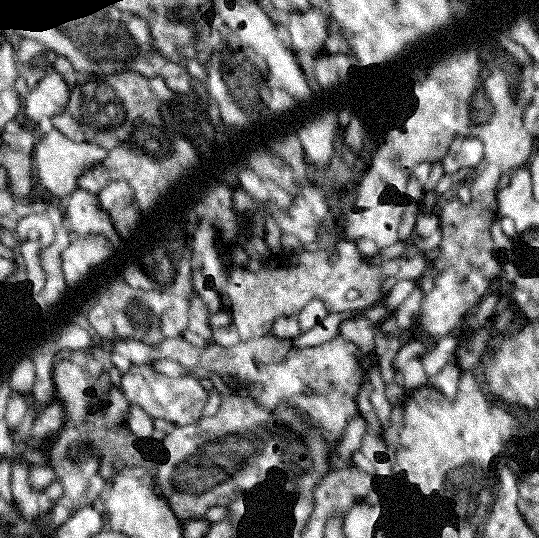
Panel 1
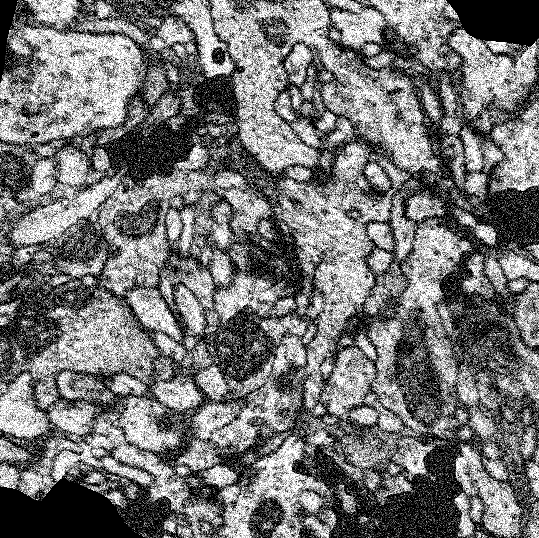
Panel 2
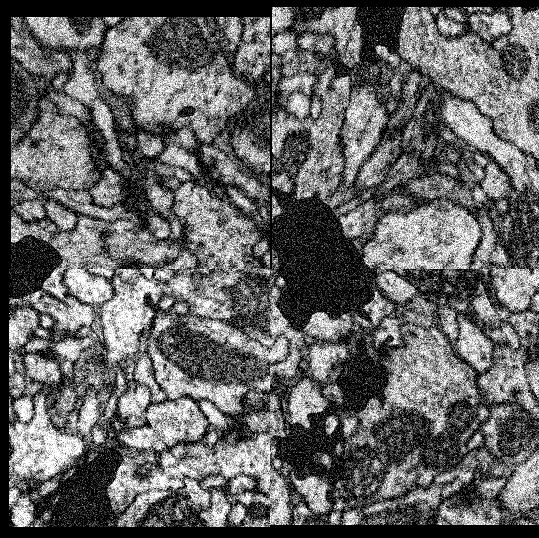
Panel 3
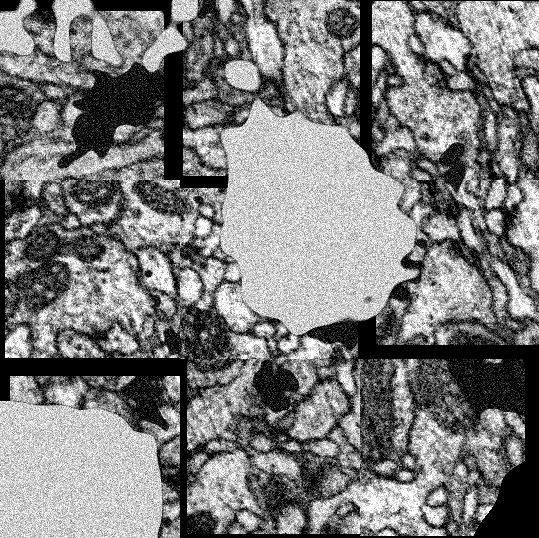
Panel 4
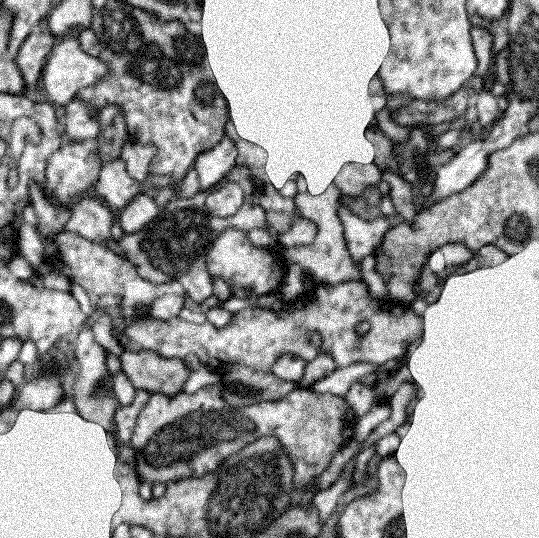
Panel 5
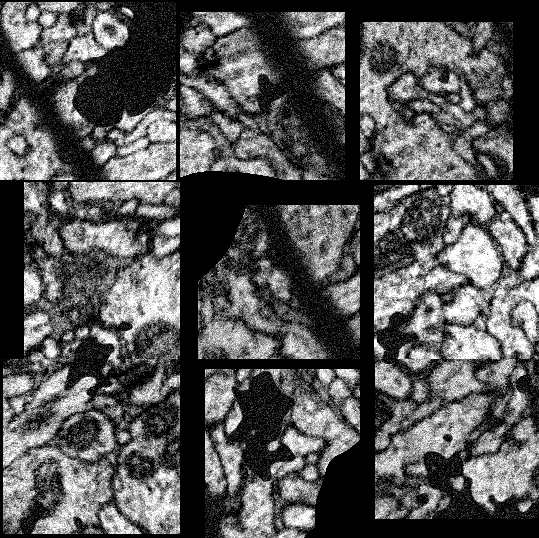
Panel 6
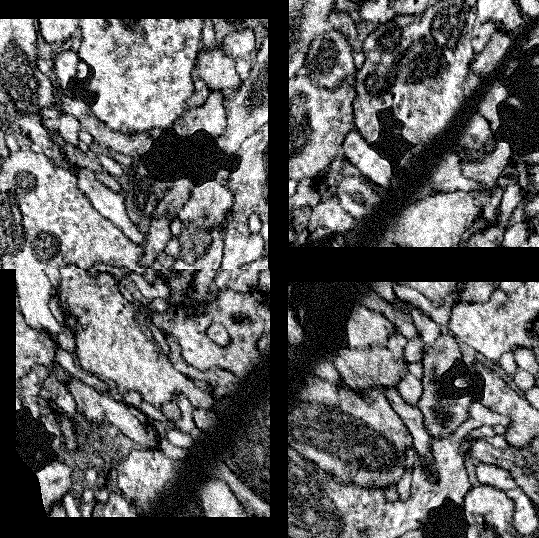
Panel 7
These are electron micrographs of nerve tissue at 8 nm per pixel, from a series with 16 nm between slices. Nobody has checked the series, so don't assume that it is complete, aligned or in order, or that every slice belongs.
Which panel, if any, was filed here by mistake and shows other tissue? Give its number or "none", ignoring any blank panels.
none

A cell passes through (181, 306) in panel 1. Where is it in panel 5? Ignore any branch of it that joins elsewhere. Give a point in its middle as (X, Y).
(170, 307)

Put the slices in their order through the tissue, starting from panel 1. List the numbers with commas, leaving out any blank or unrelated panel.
1, 2, 3, 4, 5, 6, 7

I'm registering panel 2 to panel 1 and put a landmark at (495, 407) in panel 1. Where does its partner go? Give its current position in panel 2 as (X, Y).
(524, 114)

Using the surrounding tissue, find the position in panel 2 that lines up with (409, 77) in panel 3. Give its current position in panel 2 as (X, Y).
(227, 123)

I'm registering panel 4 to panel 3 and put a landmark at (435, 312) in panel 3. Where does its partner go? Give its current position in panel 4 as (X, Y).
(165, 318)

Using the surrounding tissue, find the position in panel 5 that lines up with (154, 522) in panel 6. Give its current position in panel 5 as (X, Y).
(188, 144)

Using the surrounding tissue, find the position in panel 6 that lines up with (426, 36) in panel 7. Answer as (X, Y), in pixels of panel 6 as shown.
(396, 233)

